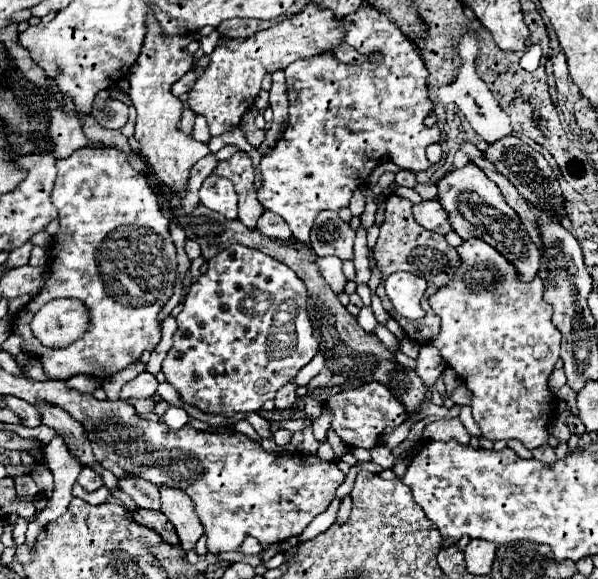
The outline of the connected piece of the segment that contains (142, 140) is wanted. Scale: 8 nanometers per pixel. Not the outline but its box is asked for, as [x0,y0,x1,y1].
[127,18,211,194]

